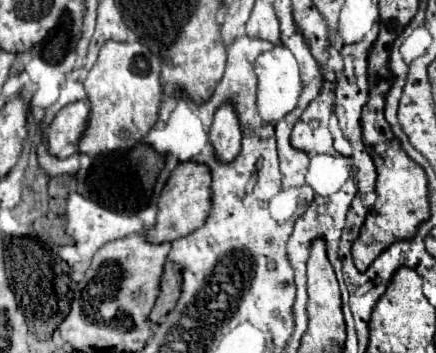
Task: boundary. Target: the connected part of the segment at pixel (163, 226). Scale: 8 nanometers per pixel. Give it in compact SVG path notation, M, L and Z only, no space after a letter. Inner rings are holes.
M181 162L167 182L159 198L159 212L157 212L157 226L147 230L147 238L151 242L173 242L183 238L195 228L201 228L211 214L211 170L207 164L199 162Z

